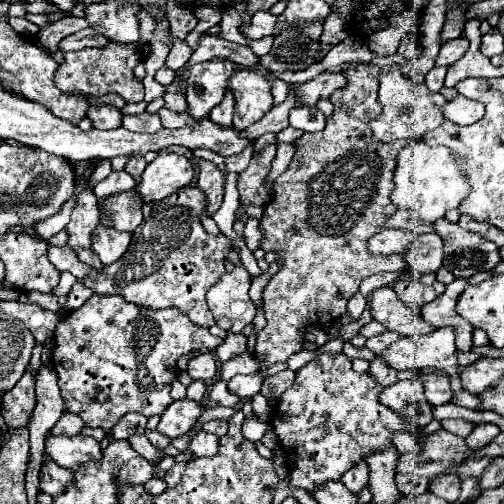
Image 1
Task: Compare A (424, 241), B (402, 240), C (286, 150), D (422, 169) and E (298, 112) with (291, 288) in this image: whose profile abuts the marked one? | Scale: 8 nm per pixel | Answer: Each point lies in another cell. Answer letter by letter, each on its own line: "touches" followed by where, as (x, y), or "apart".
A: touches (405, 263)
B: touches (380, 254)
C: touches (287, 167)
D: touches (393, 180)
E: touches (320, 130)

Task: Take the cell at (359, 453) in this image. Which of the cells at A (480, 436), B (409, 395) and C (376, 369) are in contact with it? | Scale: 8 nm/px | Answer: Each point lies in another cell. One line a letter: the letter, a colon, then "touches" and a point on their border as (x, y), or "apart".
A: apart
B: touches (395, 412)
C: touches (375, 380)

